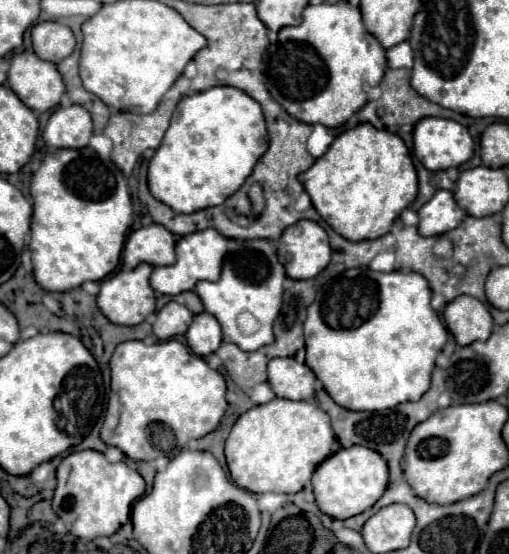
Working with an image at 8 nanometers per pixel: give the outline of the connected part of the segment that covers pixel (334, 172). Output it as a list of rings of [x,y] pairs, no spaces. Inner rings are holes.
[[[361,123],[335,137],[329,151],[299,175],[321,219],[349,241],[377,239],[417,197],[417,171],[403,139],[387,129]]]

